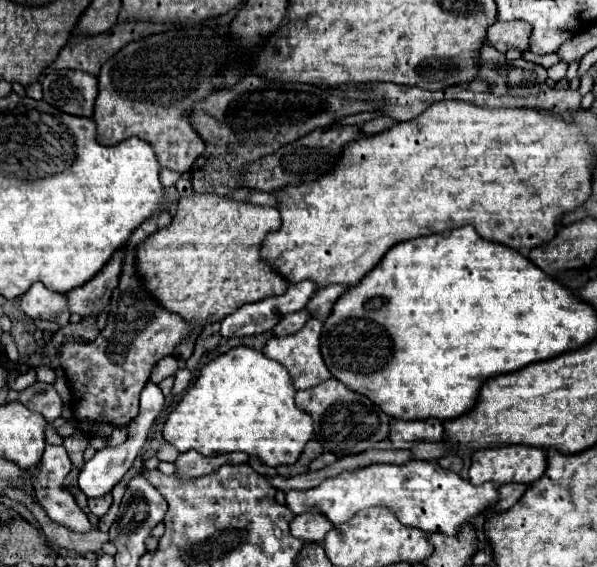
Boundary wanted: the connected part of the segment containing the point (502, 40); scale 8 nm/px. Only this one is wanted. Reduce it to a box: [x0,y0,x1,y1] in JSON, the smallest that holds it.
[488,20,532,52]

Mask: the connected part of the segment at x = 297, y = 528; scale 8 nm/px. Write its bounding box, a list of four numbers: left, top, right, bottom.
[290,512,332,544]

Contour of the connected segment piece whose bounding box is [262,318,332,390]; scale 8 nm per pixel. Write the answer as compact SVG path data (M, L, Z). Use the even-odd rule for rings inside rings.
M310 318L300 332L296 332L296 334L292 334L292 336L282 336L282 338L270 338L270 340L266 342L264 350L262 350L264 356L280 362L280 364L290 372L294 390L306 390L306 388L312 388L312 386L320 384L322 380L332 378L330 370L326 368L322 356L320 356L320 348L318 348L320 330L322 330L322 322Z

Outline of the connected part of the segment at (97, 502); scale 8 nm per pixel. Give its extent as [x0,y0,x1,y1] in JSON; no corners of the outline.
[88,494,112,516]

